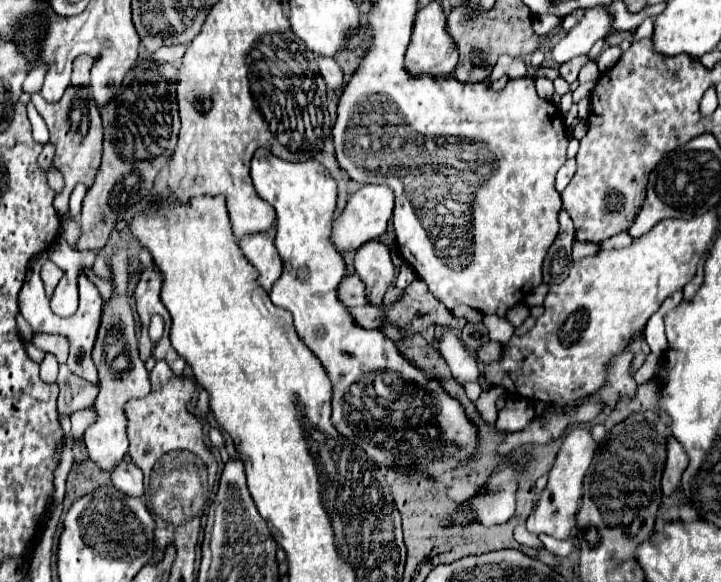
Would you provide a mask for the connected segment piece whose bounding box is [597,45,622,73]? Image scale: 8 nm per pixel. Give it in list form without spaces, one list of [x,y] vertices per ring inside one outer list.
[[[618,45],[612,46],[610,49],[604,50],[601,55],[598,57],[597,65],[599,70],[607,71],[609,67],[612,67],[621,56],[622,51]]]

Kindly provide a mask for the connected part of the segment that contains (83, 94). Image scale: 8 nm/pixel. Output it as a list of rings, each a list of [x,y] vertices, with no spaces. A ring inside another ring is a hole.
[[[67,87],[65,95],[61,101],[55,105],[48,103],[40,93],[31,95],[31,101],[41,117],[45,119],[49,133],[51,133],[51,143],[57,147],[53,163],[65,177],[65,187],[63,191],[54,198],[53,205],[59,215],[69,213],[69,197],[71,191],[75,189],[77,183],[83,183],[85,187],[91,187],[97,175],[97,169],[101,165],[101,149],[103,149],[103,125],[101,125],[101,115],[99,109],[91,97],[91,93],[83,87]]]

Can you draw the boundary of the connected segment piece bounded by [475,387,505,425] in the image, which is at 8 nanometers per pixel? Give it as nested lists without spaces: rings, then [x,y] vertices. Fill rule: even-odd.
[[[493,387],[491,391],[483,391],[481,397],[475,401],[475,407],[479,411],[479,415],[493,425],[493,421],[497,419],[497,407],[495,407],[495,399],[499,395],[505,395],[505,389],[503,387]]]

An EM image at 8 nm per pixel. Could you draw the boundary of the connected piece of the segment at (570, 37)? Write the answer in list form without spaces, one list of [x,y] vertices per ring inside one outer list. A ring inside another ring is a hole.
[[[605,7],[587,9],[581,21],[553,45],[551,57],[555,63],[567,63],[575,55],[585,55],[597,39],[605,39],[611,31],[611,15],[607,15]]]

